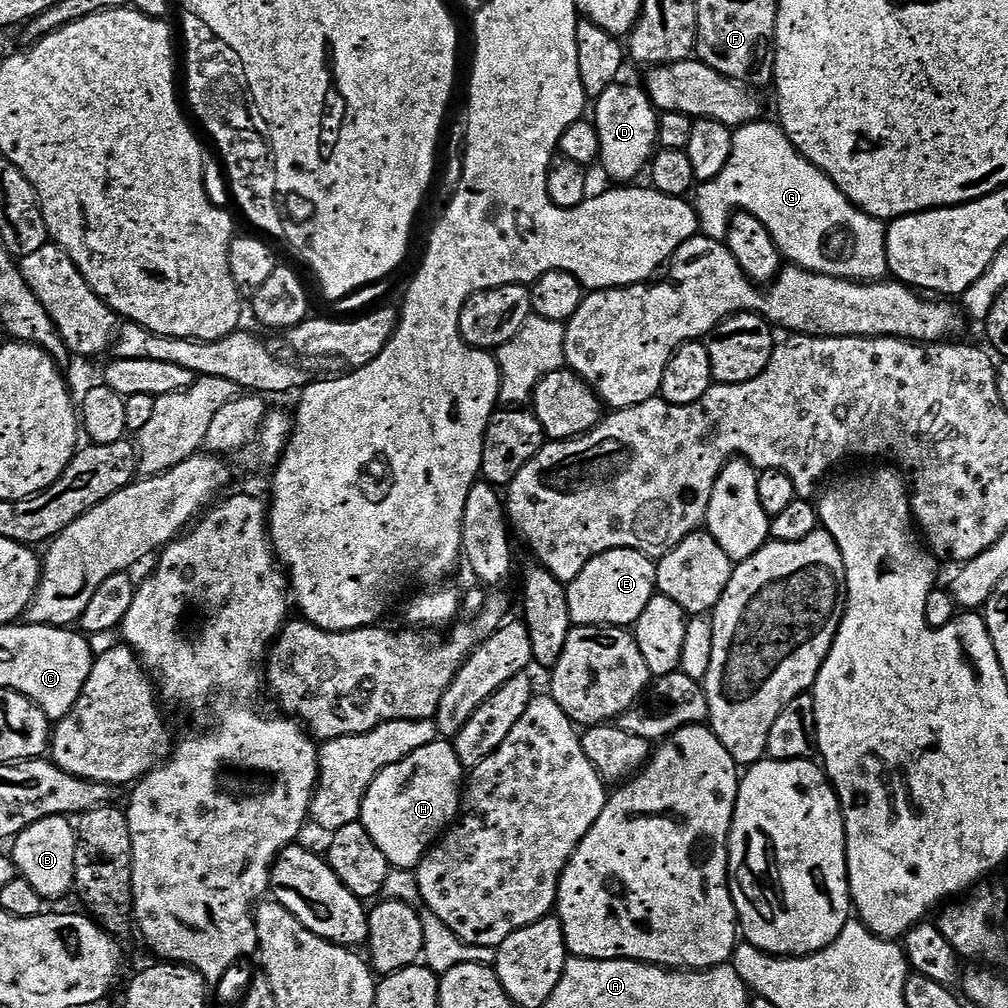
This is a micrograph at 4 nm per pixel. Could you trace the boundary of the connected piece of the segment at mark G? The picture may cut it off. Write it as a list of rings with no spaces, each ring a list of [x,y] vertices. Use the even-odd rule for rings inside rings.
[[[764,123],[742,124],[735,129],[732,134],[732,153],[722,172],[712,180],[703,181],[695,189],[694,207],[699,231],[712,240],[727,241],[728,219],[732,216],[733,211],[748,212],[754,218],[758,218],[758,222],[762,222],[762,226],[771,236],[776,247],[780,249],[781,257],[789,265],[805,268],[808,272],[815,272],[822,276],[839,276],[845,280],[857,282],[883,281],[889,275],[888,259],[886,258],[885,221],[875,220],[873,216],[867,216],[865,212],[855,208],[834,186],[832,179],[824,172],[818,171],[788,141],[788,136],[779,123]],[[835,228],[845,228],[852,235],[853,242],[856,243],[852,248],[852,253],[849,256],[842,257],[841,260],[835,260],[834,257],[828,256],[827,250],[824,249],[824,243],[827,242],[828,235]]]

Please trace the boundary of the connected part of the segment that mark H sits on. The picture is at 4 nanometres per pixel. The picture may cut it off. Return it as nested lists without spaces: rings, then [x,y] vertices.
[[[455,747],[431,752],[427,753],[429,756],[425,760],[417,762],[412,777],[400,789],[373,786],[365,794],[361,806],[359,823],[364,824],[368,831],[365,832],[367,839],[376,843],[393,869],[412,870],[419,865],[423,852],[427,850],[428,840],[433,838],[433,832],[449,821],[453,808],[460,801],[466,769],[460,765]]]

